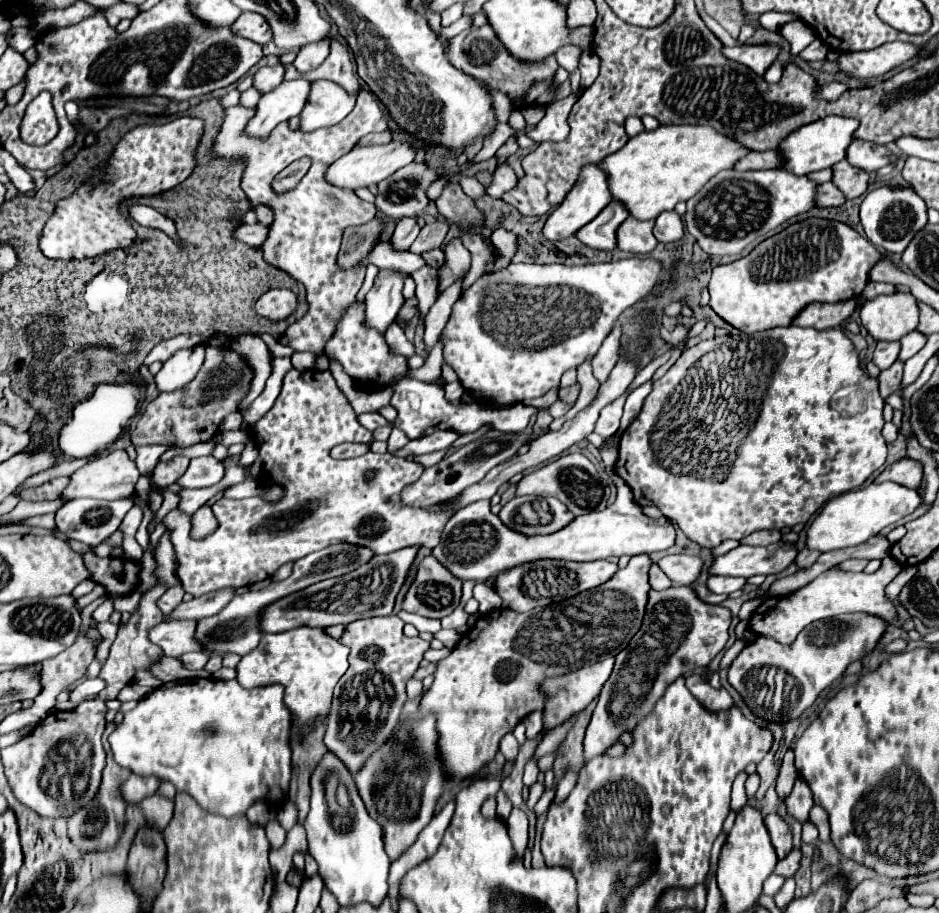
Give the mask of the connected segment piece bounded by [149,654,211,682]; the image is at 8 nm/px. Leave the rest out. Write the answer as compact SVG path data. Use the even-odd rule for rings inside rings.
M161 654L161 658L149 668L149 672L151 672L155 678L159 678L161 682L179 682L179 680L191 680L191 678L211 676L211 674L205 672L205 670L199 670L199 672L185 670L177 658L163 656L163 654Z

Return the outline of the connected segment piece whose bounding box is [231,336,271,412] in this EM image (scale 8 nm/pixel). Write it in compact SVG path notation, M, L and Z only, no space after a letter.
M239 336L239 338L235 338L231 348L235 352L239 352L249 362L249 366L255 370L251 390L239 408L239 412L243 412L251 404L251 400L255 400L264 389L266 380L270 376L270 356L268 347L263 344L263 340L259 336Z

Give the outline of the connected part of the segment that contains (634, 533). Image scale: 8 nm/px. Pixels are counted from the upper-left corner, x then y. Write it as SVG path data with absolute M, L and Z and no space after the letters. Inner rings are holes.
M605 468L617 488L615 504L605 508L603 512L589 512L577 516L569 526L563 530L549 534L549 536L523 536L505 528L499 516L491 514L489 500L479 500L475 504L465 506L463 510L455 512L455 516L447 522L443 530L443 538L439 546L433 550L433 556L457 578L461 580L477 580L485 582L491 576L501 574L513 566L519 566L529 560L551 558L551 560L575 560L575 562L589 562L609 556L635 556L635 554L653 554L663 552L675 546L675 526L665 518L647 518L641 508L635 504L631 496L631 488L625 480L615 472L614 468Z

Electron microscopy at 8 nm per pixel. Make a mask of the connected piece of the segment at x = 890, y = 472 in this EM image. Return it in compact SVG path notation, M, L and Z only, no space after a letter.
M901 458L897 462L893 462L891 466L887 466L877 478L875 482L881 484L885 480L893 480L901 486L907 486L907 488L919 488L921 484L921 478L923 478L923 466L919 464L919 460L913 460L913 458Z

